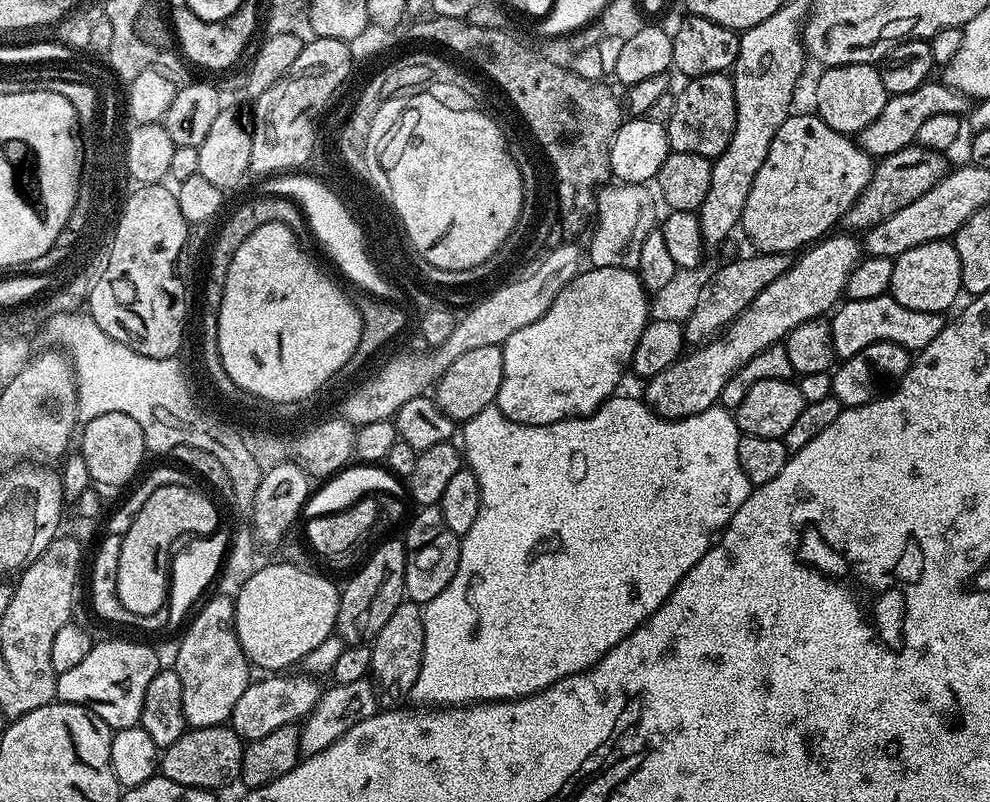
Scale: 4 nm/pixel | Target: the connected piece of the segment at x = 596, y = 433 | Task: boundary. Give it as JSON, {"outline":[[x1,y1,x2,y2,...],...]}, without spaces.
{"outline":[[613,394,609,396,595,412,590,412,586,416,559,420,553,424,516,424,512,420,507,420,502,414,502,410,495,406,482,410,482,414,474,414,474,418,463,421,464,444,462,443,462,456,466,461,467,467,471,468,472,473,478,478,478,484,482,490,482,502,478,510,478,518,474,518,474,526,470,526,470,530,460,541,460,561,458,562,458,570,454,574,454,578,450,578,450,586,446,586,446,590,442,590,442,594,438,594,438,598,434,598,429,604,423,605,424,653,422,654,422,666,418,670,418,678,414,682,410,693,411,703,416,703,413,705,467,706,481,702,521,700,523,696,532,696,535,692,541,692,541,690,550,687,554,682,558,682,562,678,585,672,588,668,593,668,609,650,614,646,618,646,618,642,622,642,639,624,647,622,662,607,668,595,678,586,680,579,708,553,708,549,712,547,717,533,727,528,730,518,736,513,738,506,742,506,742,502,746,502,750,485,746,474,742,474,742,466,738,466,738,442,742,433,736,424,735,415,729,409,723,406,713,406,702,410,702,414,694,414,684,420,665,420,663,416,653,412,643,399,637,398,635,400,632,396,620,395]]}

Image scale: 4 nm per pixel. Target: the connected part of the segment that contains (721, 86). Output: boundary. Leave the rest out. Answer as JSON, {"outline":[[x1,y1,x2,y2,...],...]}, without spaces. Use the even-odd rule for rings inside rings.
{"outline":[[723,72,693,76,681,92,675,93,674,114,667,122,668,146,673,152,702,154,709,158,721,156,734,138,736,99,732,76]]}

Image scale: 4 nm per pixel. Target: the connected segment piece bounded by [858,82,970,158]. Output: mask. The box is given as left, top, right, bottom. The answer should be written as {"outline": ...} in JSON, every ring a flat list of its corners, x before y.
{"outline":[[929,82,918,86,918,90,901,96,889,96,882,114,870,126,858,133,858,143,869,156,883,158,909,147,915,141,918,129,934,114,954,114,963,117,969,111,970,100,964,93,943,82]]}

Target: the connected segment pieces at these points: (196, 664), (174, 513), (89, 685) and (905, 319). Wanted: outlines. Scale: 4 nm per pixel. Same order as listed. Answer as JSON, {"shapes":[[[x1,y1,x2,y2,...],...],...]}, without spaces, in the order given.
{"shapes":[[[214,596,213,600,205,599,191,617,187,625,188,633,174,661,178,678,182,678,182,710,188,719,188,728,227,725,231,721,234,705,238,698,242,698,242,690,246,690,250,683,250,665,236,637,236,605,233,597]],[[162,486,162,490,154,490,154,494,146,498,142,510,138,510,134,522,130,522,130,530,121,536,118,598,130,614,149,616,168,604,170,557,177,547,179,536,211,536,221,527,220,512,215,502,196,491,195,487,186,486]],[[104,640,93,643,90,654,70,670,56,677,56,700,62,704,80,704,90,709,102,722,117,728,135,728,142,714,142,698,150,678,159,672,162,661,148,644,135,644,132,640]],[[885,294,878,298,845,299,831,313,830,323,834,350,840,360,845,360,858,354,858,350,866,350,866,346,874,342,894,342,915,354,930,346,930,342,942,334,946,320,938,312,910,310,910,306,902,306,902,302,898,302,891,294]]]}

